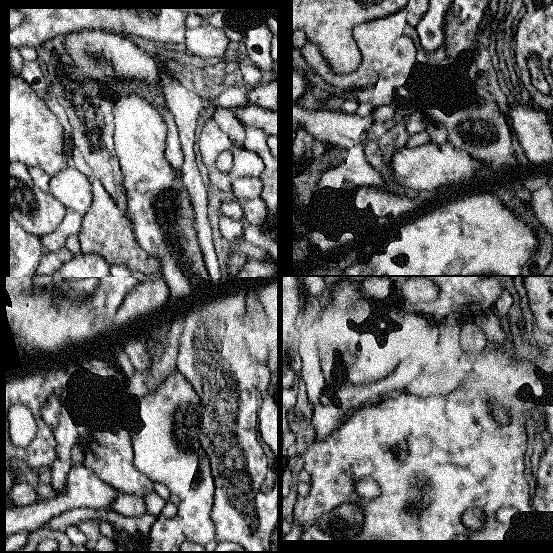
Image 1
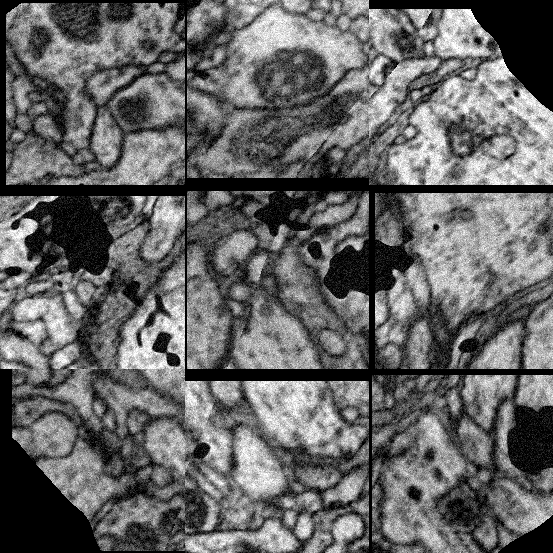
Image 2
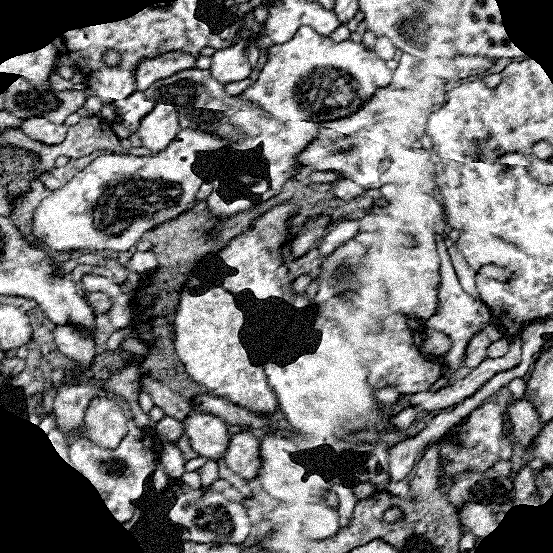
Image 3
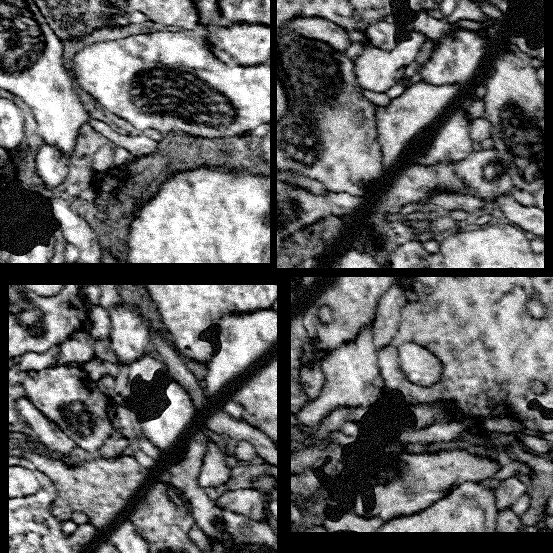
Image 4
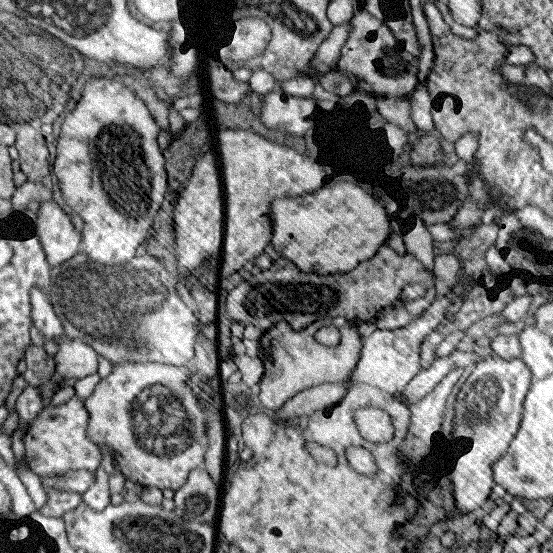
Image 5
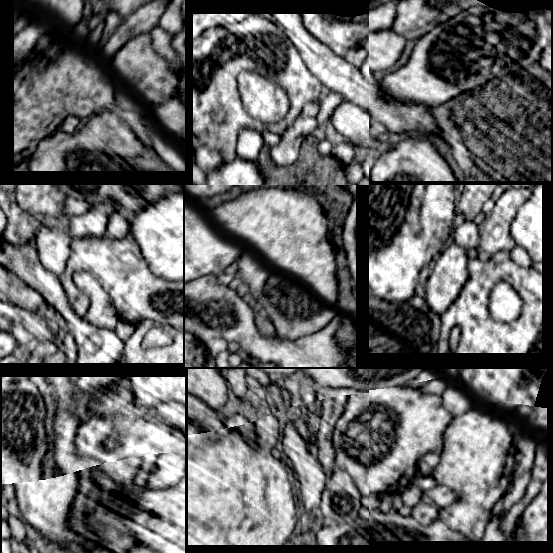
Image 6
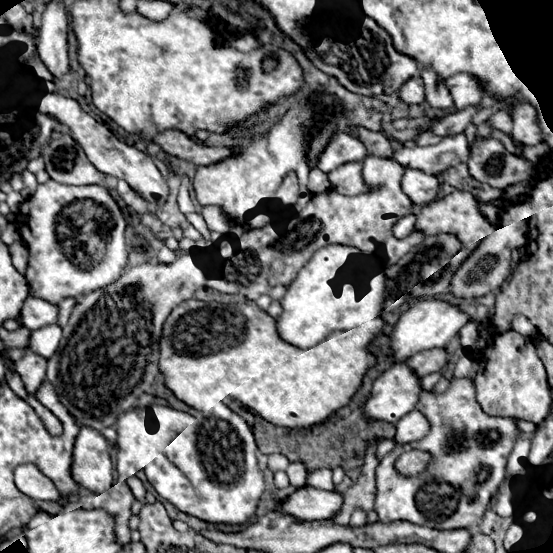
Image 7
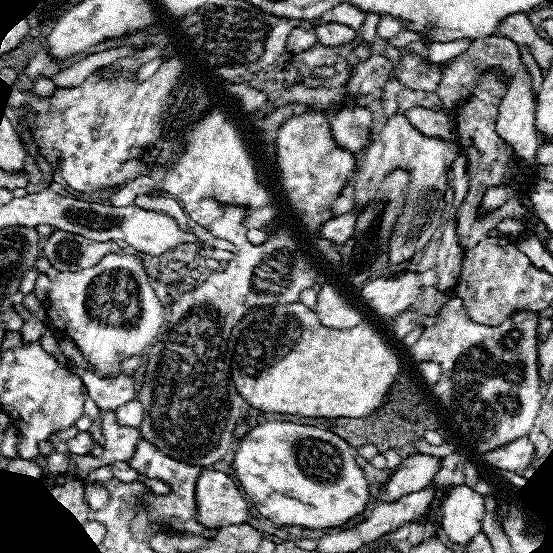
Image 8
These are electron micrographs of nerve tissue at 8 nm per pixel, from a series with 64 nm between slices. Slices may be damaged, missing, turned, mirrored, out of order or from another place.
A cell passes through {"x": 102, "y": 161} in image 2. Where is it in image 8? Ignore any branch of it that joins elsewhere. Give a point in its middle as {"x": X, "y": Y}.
{"x": 219, "y": 505}

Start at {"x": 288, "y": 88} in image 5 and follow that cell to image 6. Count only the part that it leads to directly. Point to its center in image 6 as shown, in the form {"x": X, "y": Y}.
{"x": 210, "y": 160}

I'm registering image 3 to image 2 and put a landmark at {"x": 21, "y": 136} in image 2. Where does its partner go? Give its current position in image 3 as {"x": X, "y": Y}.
{"x": 81, "y": 116}

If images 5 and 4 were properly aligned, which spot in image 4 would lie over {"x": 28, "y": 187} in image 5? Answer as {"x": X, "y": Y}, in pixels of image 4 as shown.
{"x": 200, "y": 5}

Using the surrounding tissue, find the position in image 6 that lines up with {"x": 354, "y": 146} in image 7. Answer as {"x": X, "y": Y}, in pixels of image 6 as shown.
{"x": 80, "y": 337}

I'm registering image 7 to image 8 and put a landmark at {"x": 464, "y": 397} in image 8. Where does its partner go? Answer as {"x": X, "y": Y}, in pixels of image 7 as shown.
{"x": 436, "y": 469}

